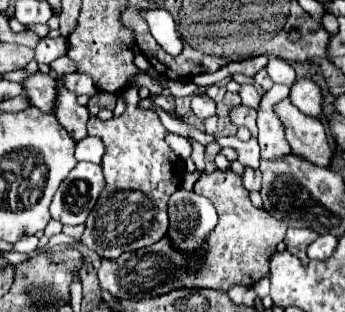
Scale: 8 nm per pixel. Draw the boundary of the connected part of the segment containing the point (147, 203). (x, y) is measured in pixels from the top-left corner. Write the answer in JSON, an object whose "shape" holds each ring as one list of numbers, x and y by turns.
{"shape":[[130,87,126,89,128,107,124,115,108,121,100,121,98,117,88,119,88,135,102,139,106,149,100,163,106,187,86,219,86,231,80,241,104,259,116,259,124,251,160,241,168,231,168,197,180,187,180,175,176,171,178,157,164,139,168,131,156,111,140,109,138,101,138,89]]}

